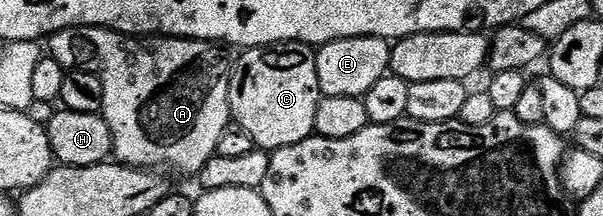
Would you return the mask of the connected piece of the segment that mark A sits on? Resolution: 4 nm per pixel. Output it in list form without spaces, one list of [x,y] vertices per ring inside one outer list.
[[[75,25],[69,29],[63,29],[52,34],[46,41],[47,52],[65,67],[87,67],[99,73],[102,79],[102,116],[104,122],[110,127],[112,132],[112,152],[115,160],[121,165],[133,167],[164,167],[169,165],[172,169],[181,169],[184,173],[199,174],[208,160],[216,156],[218,138],[222,136],[222,131],[232,121],[230,111],[230,99],[228,98],[228,84],[232,74],[229,50],[223,44],[214,41],[194,41],[186,37],[162,37],[153,35],[150,37],[130,37],[126,33],[116,33],[112,29],[102,29],[99,25]]]

